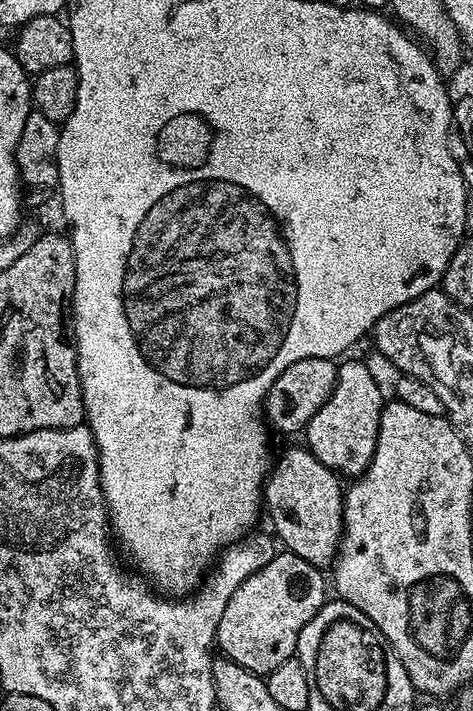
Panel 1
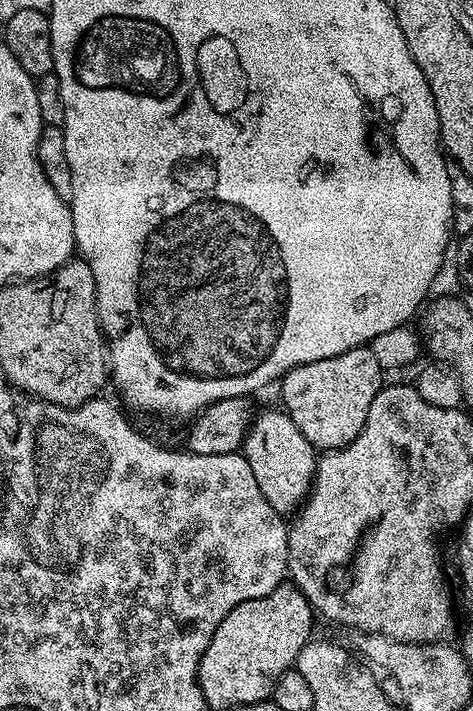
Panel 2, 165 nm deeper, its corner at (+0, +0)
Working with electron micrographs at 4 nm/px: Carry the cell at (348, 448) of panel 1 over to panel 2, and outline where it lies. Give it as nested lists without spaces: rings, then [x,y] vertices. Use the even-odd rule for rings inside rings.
[[[370,346],[363,348],[351,348],[334,358],[322,358],[318,362],[299,364],[297,368],[291,368],[285,372],[279,381],[280,400],[283,411],[302,430],[302,438],[310,442],[317,450],[331,450],[345,448],[358,434],[362,434],[362,426],[366,426],[366,414],[370,414],[370,402],[380,393],[380,389],[386,380],[385,369],[380,367],[378,358],[374,358],[374,350]]]

